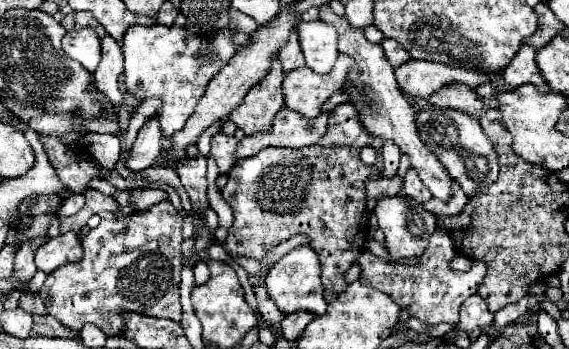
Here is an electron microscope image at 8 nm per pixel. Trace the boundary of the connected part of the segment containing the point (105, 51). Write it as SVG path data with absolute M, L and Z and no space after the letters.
M108 33L102 39L102 61L94 73L94 81L98 91L102 91L116 107L120 107L124 103L122 91L118 87L118 75L124 69L124 59L122 59L122 51L120 45L116 43L116 39L112 39Z

